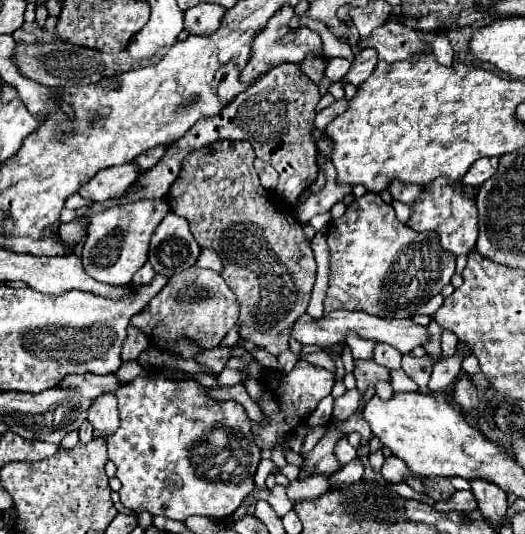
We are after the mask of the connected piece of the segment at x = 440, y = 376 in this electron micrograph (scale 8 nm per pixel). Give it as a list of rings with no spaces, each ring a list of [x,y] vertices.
[[[469,347],[463,349],[463,355],[455,353],[453,357],[441,359],[439,363],[435,363],[433,375],[431,375],[431,381],[429,381],[429,389],[437,391],[437,389],[445,389],[451,383],[455,383],[455,377],[459,377],[459,373],[461,373],[461,363],[467,355],[471,355]]]

